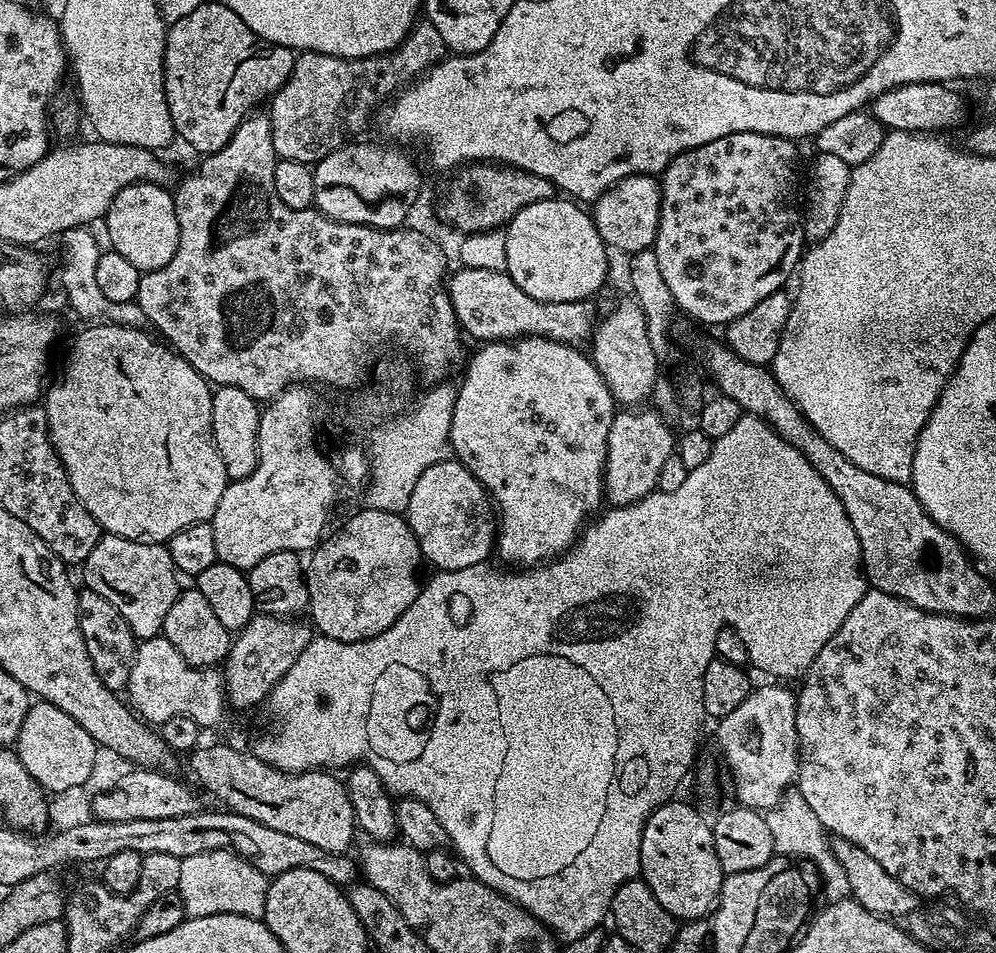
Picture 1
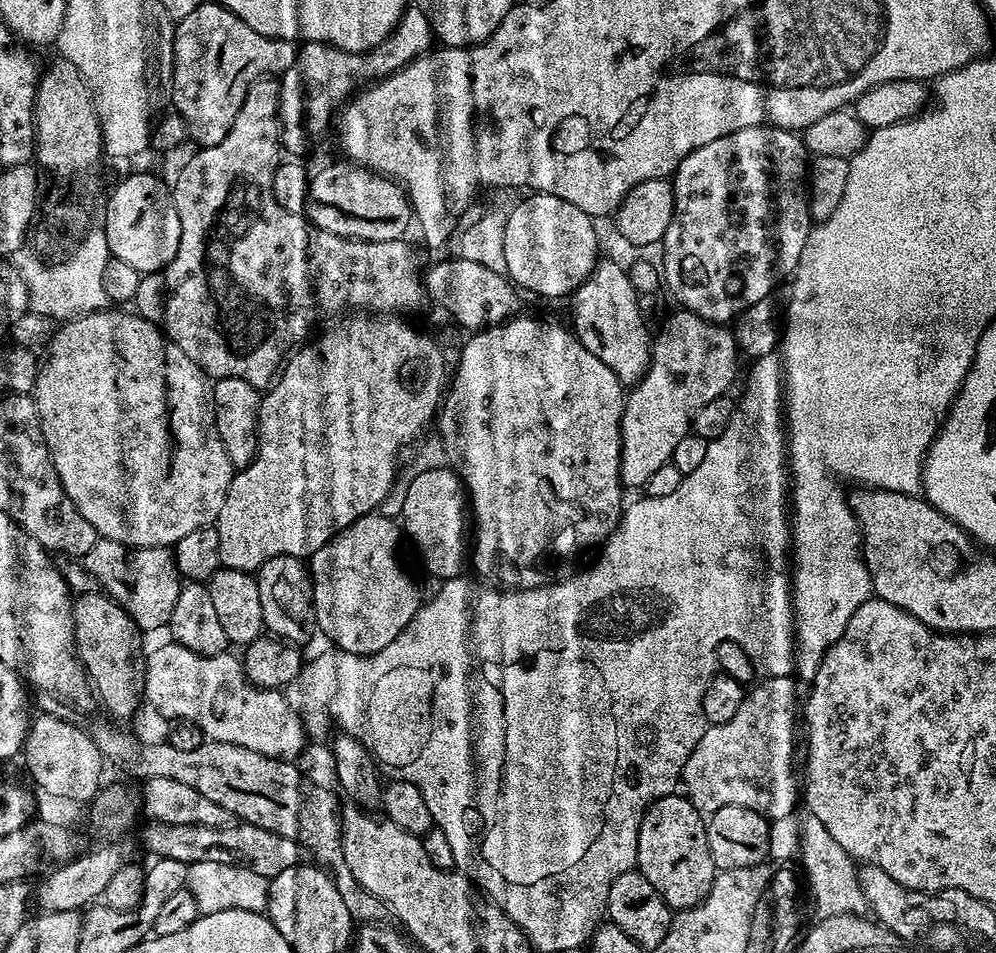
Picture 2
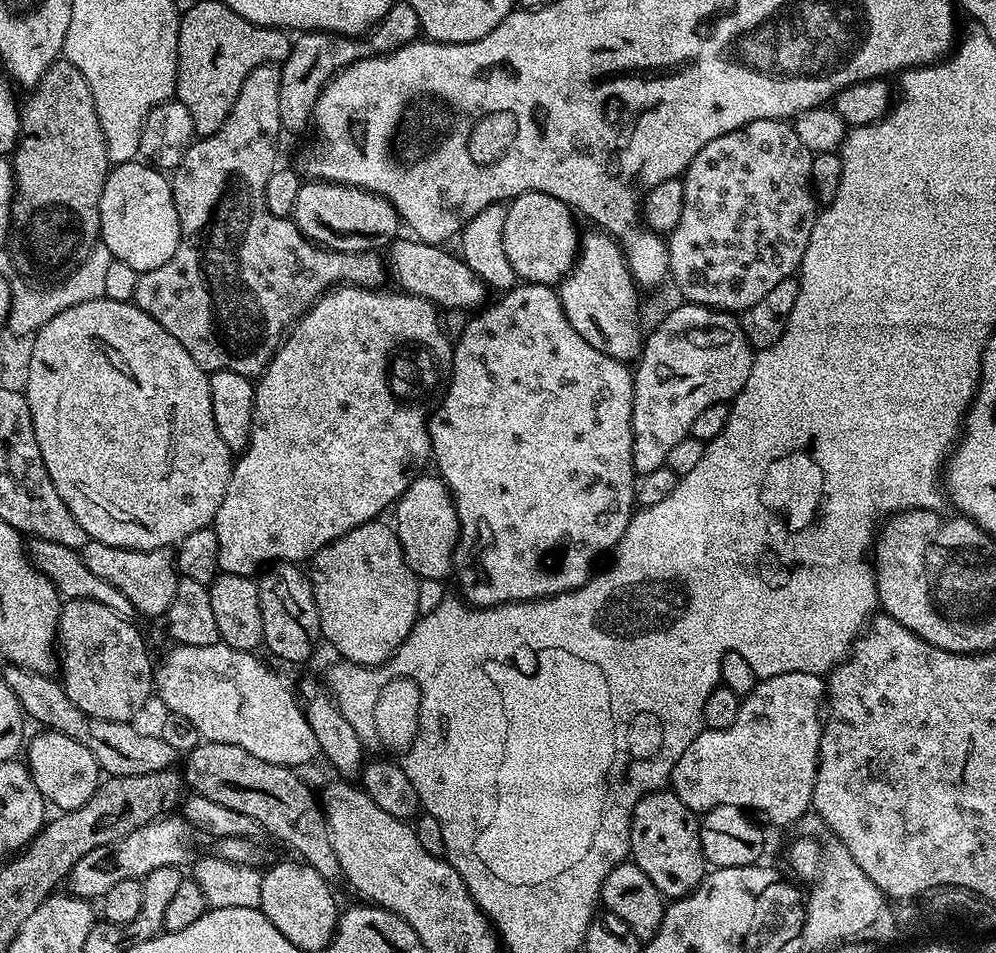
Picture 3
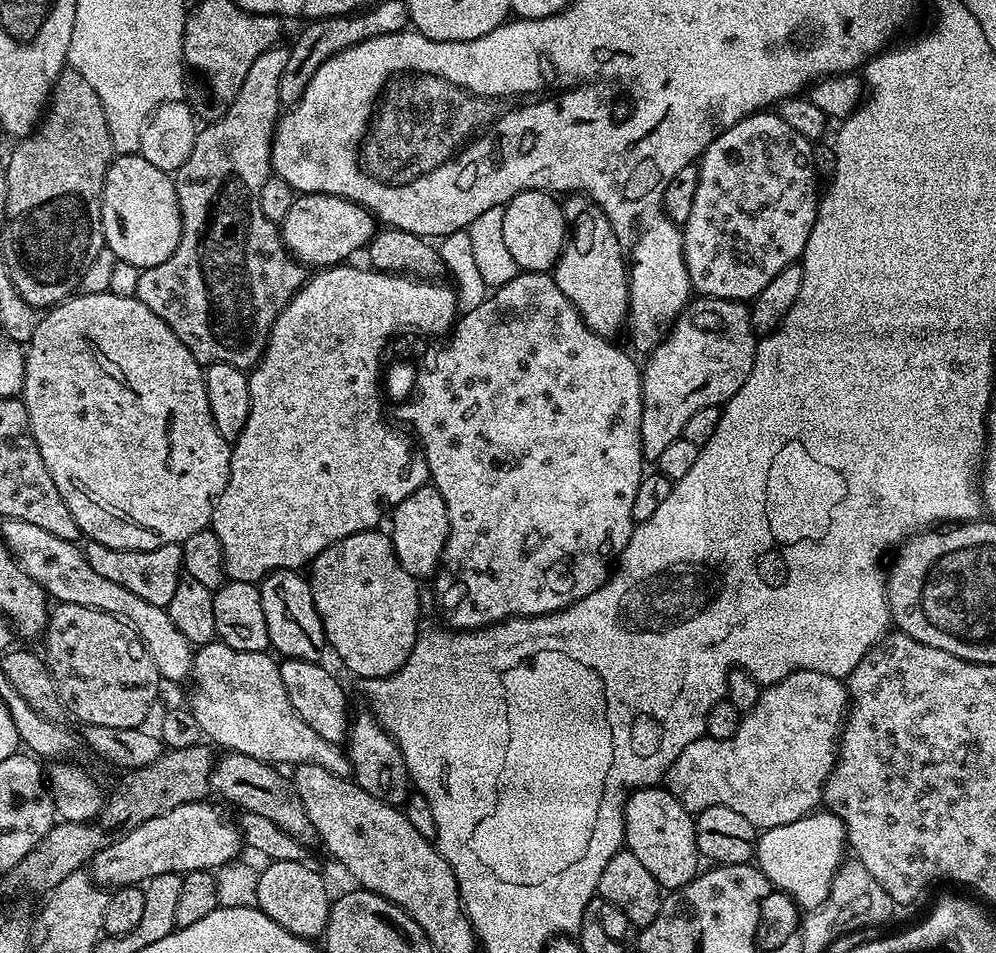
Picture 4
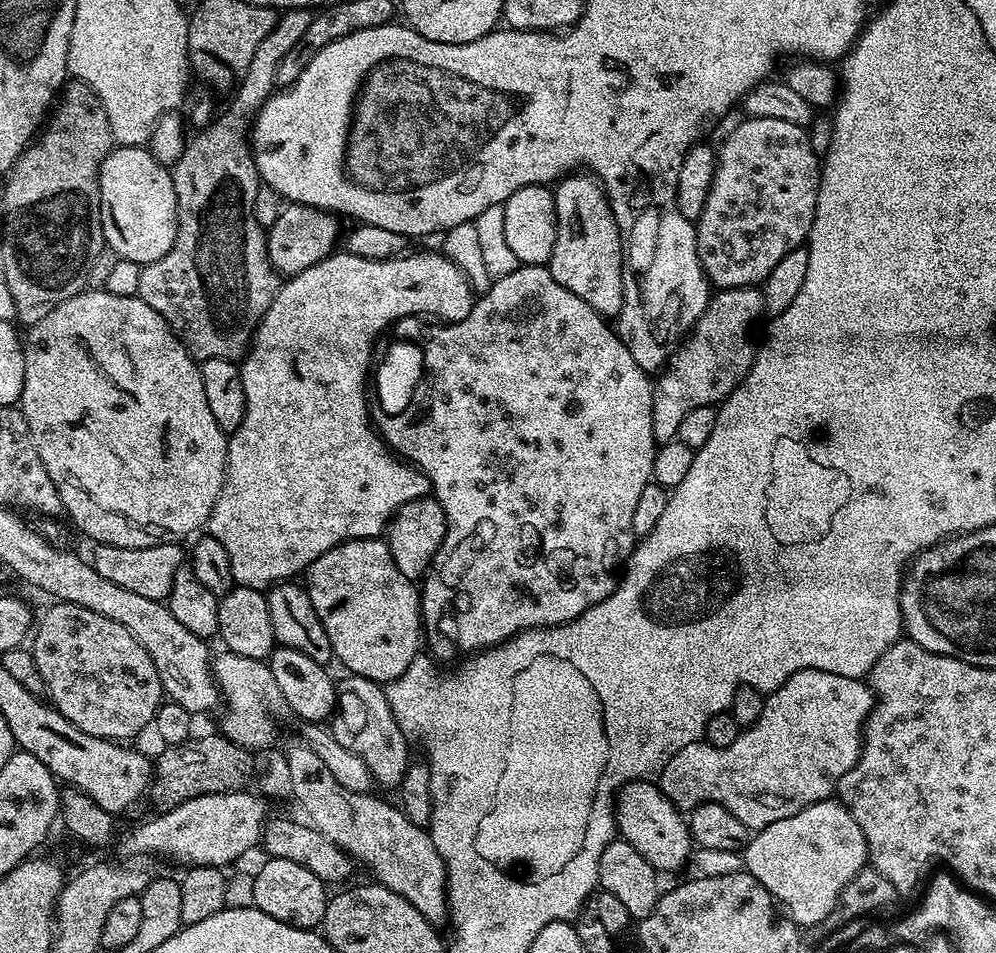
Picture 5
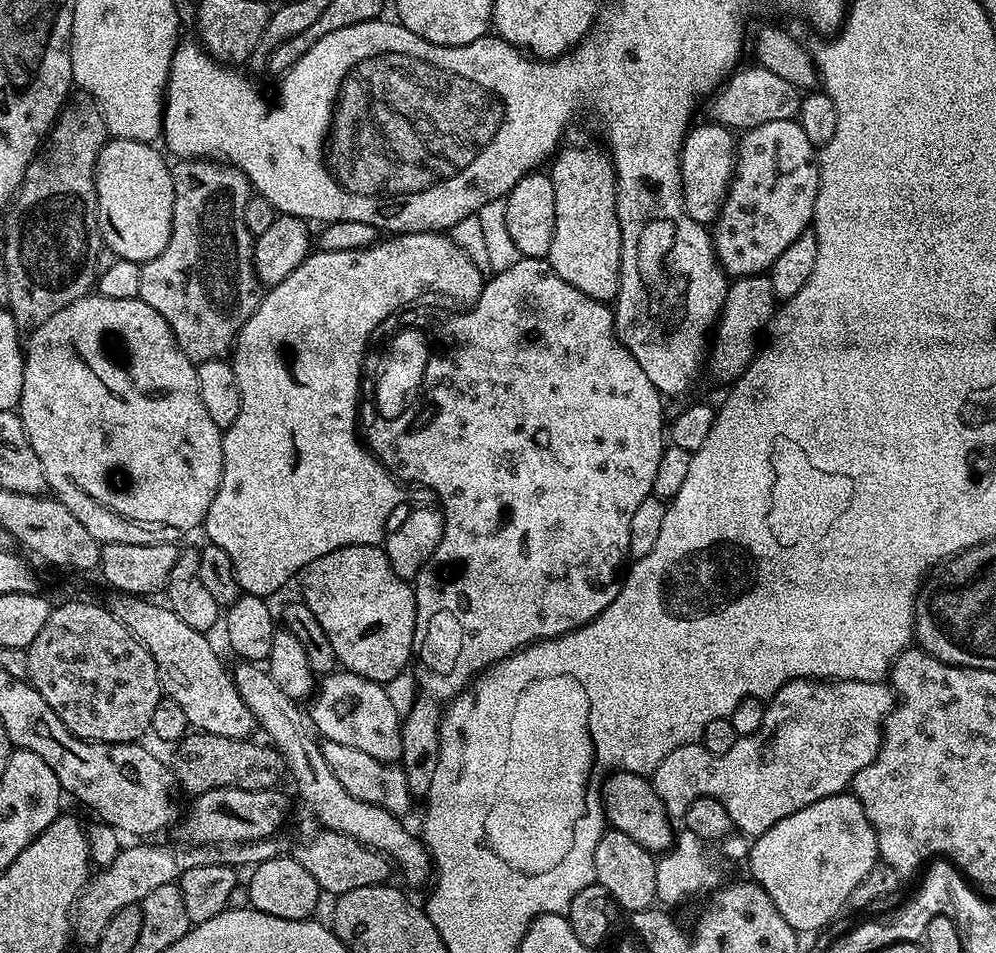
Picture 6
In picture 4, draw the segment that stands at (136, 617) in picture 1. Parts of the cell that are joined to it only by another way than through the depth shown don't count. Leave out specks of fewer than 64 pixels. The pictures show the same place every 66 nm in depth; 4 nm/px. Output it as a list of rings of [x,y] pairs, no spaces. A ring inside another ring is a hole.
[[[88,540],[82,551],[86,562],[98,570],[98,574],[110,578],[110,582],[118,582],[118,586],[126,586],[143,598],[146,602],[154,602],[154,606],[167,608],[170,598],[174,598],[174,590],[178,590],[178,582],[182,578],[182,547],[179,544],[158,546],[154,550],[135,552],[134,550],[118,550],[110,546],[102,546],[98,542]]]

